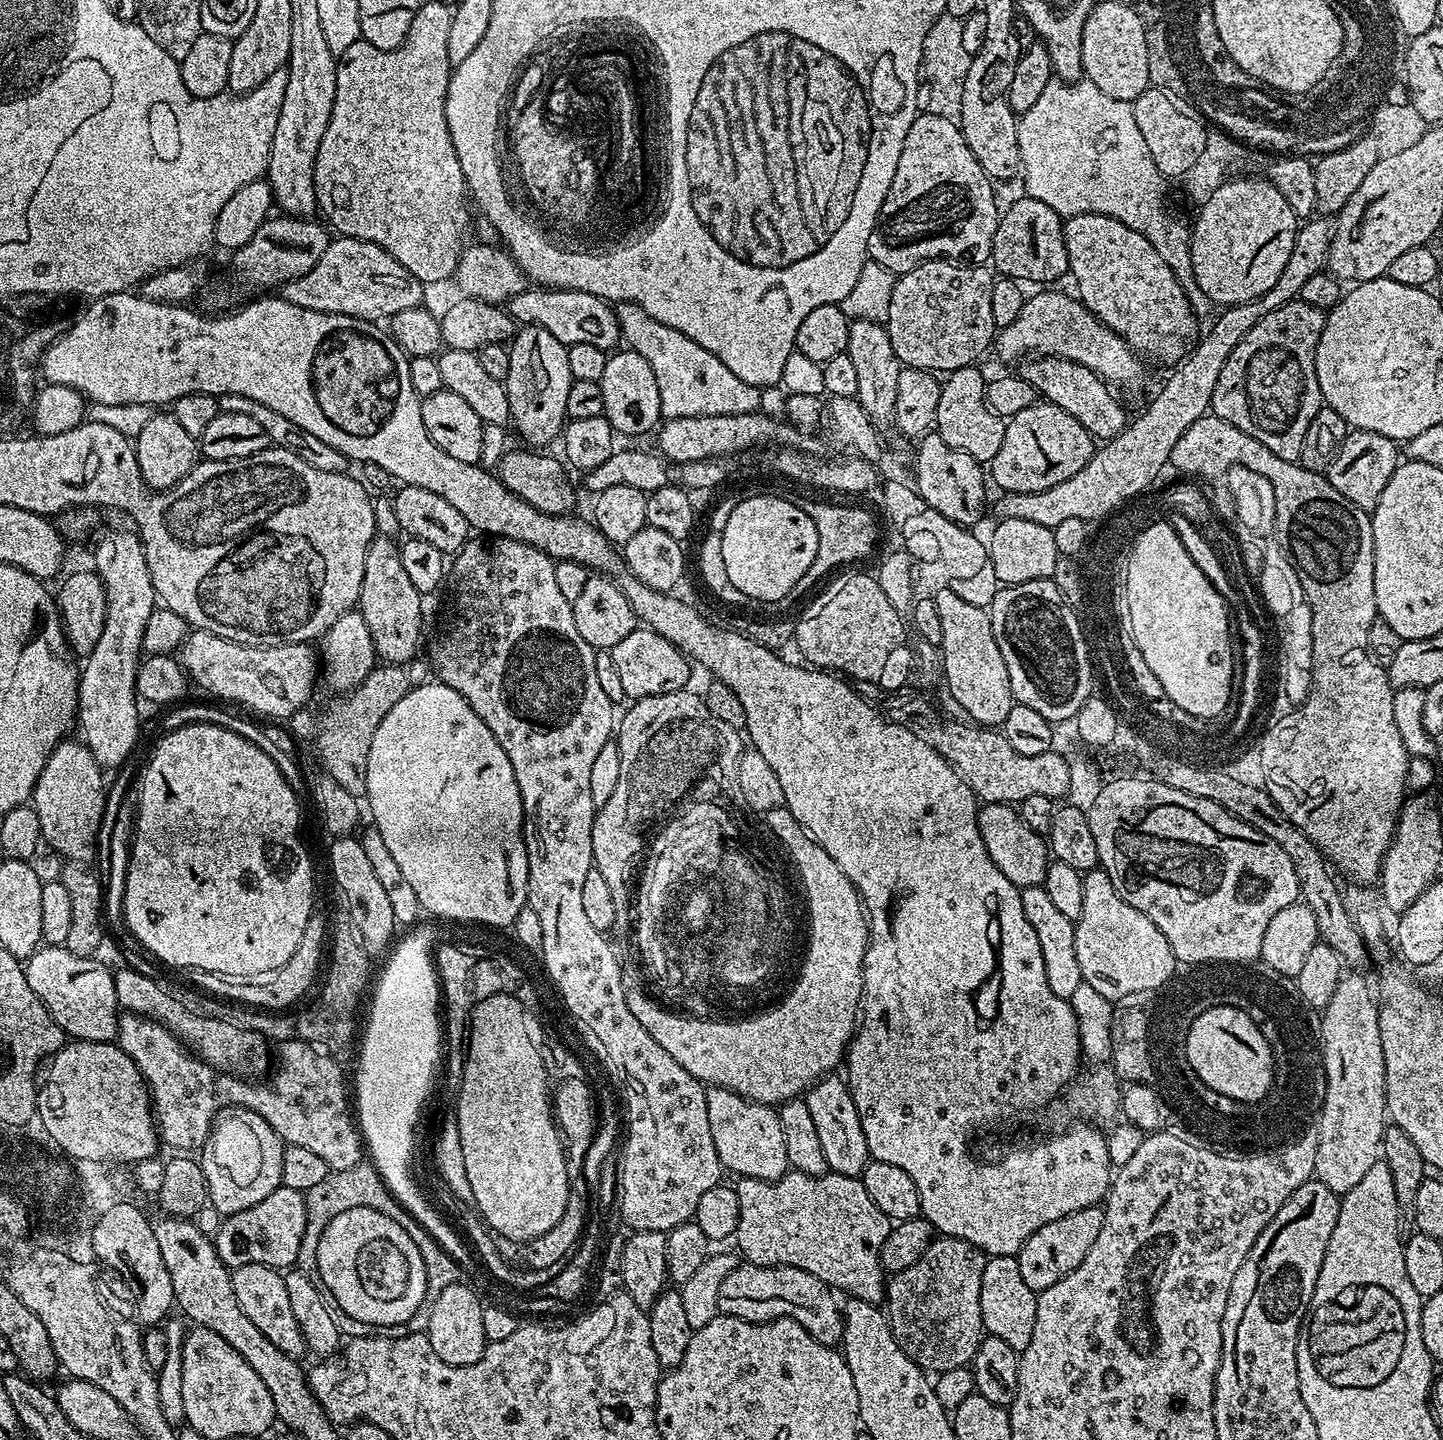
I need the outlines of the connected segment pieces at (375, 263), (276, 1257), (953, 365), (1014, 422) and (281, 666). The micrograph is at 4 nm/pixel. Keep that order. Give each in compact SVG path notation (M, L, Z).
M341 235L329 239L322 258L309 272L282 286L282 298L294 306L330 314L341 312L373 322L384 322L402 310L421 307L425 303L424 292L425 285L382 246Z
M283 1186L275 1188L262 1202L227 1217L217 1232L214 1243L218 1258L230 1270L247 1264L265 1264L268 1268L288 1270L300 1256L300 1247L308 1231L308 1207L304 1193Z
M931 260L914 266L914 270L895 277L890 294L886 327L890 346L905 368L921 368L933 374L947 374L959 368L971 368L984 351L991 349L998 329L994 322L994 301L990 299L993 273L971 262Z
M1037 402L1007 417L1002 447L990 462L990 480L1005 492L1041 492L1078 474L1094 451L1094 437L1062 406Z
M196 630L179 649L178 659L195 687L197 684L220 700L245 704L250 711L257 712L260 716L273 716L276 720L284 720L287 716L288 719L295 717L305 707L304 703L311 698L312 691L316 688L316 680L318 684L318 656L311 643L252 648L248 644L239 644L218 634Z

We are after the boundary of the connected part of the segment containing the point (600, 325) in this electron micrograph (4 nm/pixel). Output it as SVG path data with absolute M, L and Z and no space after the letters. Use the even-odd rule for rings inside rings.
M532 286L516 296L511 296L507 302L506 311L511 314L517 325L539 324L541 328L550 330L550 334L554 334L554 338L558 338L558 342L566 346L587 342L589 346L612 350L622 340L615 307L609 301L603 300L601 296L582 290L573 288L541 290L539 287Z

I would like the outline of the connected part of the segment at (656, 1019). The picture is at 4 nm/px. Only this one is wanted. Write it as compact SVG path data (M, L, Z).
M781 806L766 813L766 828L772 833L780 833L788 842L789 848L800 861L801 871L808 882L809 895L812 896L814 929L812 955L809 956L808 967L805 968L804 979L799 988L779 1012L761 1019L757 1014L747 1018L693 1018L688 1014L681 1014L671 1007L665 1006L659 999L653 998L647 991L629 987L626 991L626 1004L630 1006L634 1018L642 1022L646 1034L693 1076L705 1086L725 1088L734 1094L744 1096L759 1104L779 1106L788 1100L803 1097L808 1089L823 1076L829 1075L836 1063L845 1059L848 1045L858 1027L858 1017L862 1012L862 998L860 997L860 952L868 949L868 917L856 888L846 878L842 866L822 850L804 827L790 814L787 808Z

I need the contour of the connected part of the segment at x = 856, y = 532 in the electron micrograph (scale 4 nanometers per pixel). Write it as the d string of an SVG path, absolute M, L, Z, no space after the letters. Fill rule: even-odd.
M812 500L803 501L802 507L806 514L810 514L810 518L818 530L818 554L814 558L814 562L810 562L810 570L806 570L806 574L802 574L802 578L798 578L800 592L807 597L812 592L812 587L820 579L823 581L829 574L835 573L845 566L855 565L852 564L855 560L870 555L872 547L876 544L876 528L872 525L872 520L864 508L851 508L848 504L815 504Z

